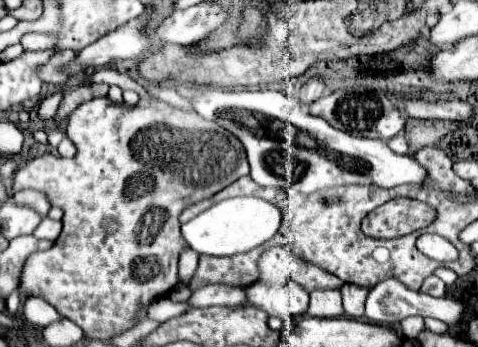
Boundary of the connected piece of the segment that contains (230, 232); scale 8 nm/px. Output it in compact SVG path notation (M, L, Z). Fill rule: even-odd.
M237 196L237 198L227 198L211 206L209 210L201 212L193 220L181 226L181 234L189 248L193 248L199 254L209 254L209 256L235 256L241 252L249 252L263 242L271 240L281 226L281 210L277 206L269 204L261 198L255 196ZM243 210L253 210L253 212L243 212ZM253 214L253 216L249 216Z

